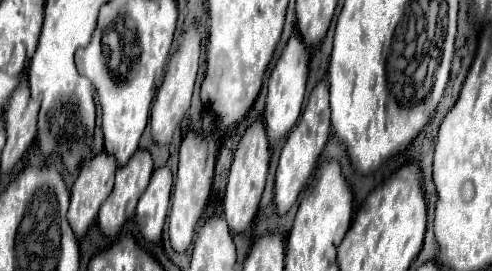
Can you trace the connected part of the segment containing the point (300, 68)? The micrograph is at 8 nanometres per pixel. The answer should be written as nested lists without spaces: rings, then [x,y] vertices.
[[[294,35],[288,39],[288,43],[268,79],[268,99],[266,99],[266,109],[264,109],[264,123],[268,127],[268,137],[272,143],[282,139],[292,129],[292,125],[298,121],[298,115],[300,115],[302,103],[304,103],[306,79],[308,79],[308,45],[298,35]]]

